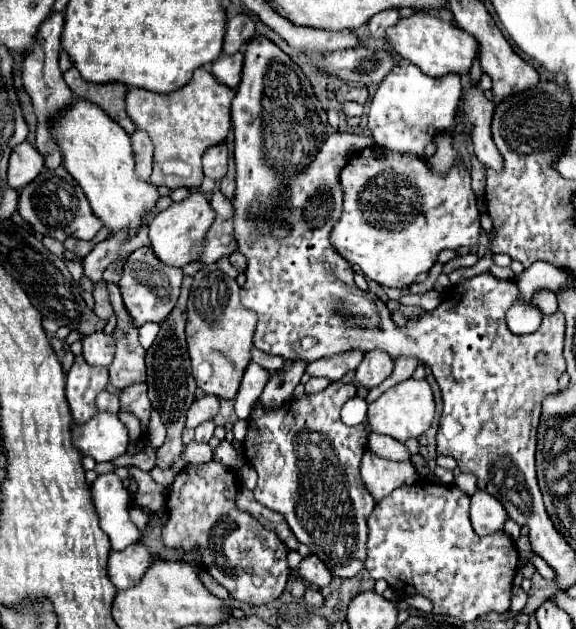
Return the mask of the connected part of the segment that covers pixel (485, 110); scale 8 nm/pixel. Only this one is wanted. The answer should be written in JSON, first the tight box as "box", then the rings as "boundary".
{"box":[460,85,502,171],"boundary":[[[470,85],[468,89],[464,89],[460,119],[462,123],[472,125],[470,137],[474,143],[474,153],[480,159],[480,163],[500,171],[502,159],[500,159],[500,153],[496,151],[496,145],[492,143],[492,133],[490,133],[492,111],[494,111],[494,101],[486,99],[480,85]]]}

